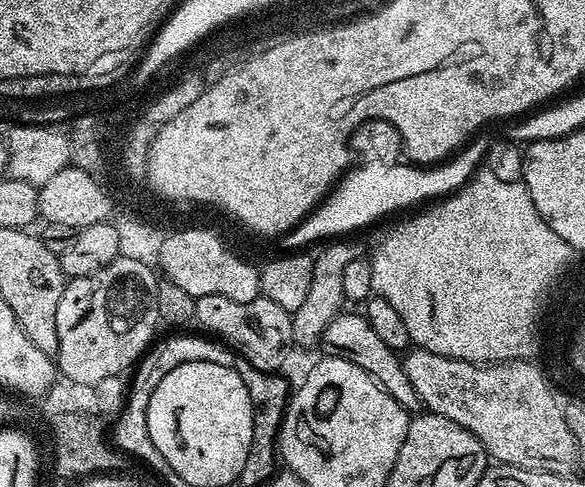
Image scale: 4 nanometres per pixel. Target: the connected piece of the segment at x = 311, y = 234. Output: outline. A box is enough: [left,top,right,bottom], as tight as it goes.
[292,127,484,251]

